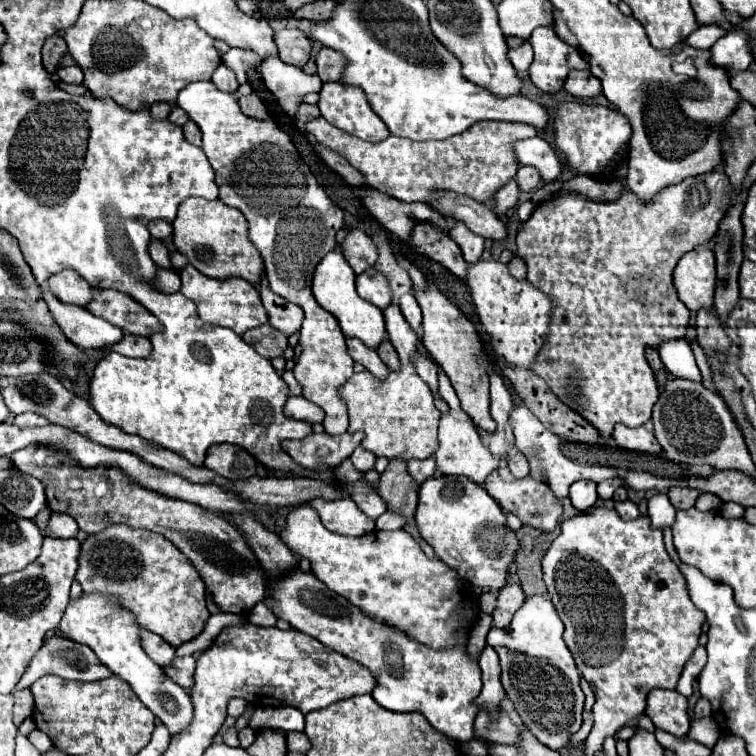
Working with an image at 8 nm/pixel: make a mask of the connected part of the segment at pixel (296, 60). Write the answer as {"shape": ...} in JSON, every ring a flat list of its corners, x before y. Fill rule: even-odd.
{"shape":[[283,29,275,33,275,43,279,47,279,59,295,65,305,67,311,57,313,41,301,29]]}

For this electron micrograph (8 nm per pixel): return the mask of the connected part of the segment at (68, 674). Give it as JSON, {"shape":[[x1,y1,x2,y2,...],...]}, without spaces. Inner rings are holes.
{"shape":[[49,637,45,641,45,645,39,649,39,653,33,657,31,665,27,667,27,673,21,677,21,681,17,683,17,689,25,689,31,687,31,683,35,683,39,677,43,675,59,675,63,679,69,681,99,681,105,677,111,677,113,673,103,667,97,659,97,655,87,647,87,645,79,645,79,643,71,643,71,639,59,639,59,637]]}

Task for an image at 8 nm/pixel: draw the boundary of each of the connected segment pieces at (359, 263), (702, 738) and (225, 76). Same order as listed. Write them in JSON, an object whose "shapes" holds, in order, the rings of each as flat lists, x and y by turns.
{"shapes":[[[353,229,347,235,347,239,341,245,341,251,357,275,363,273,367,267,373,267,379,257,375,243,361,229]],[[711,717,699,719,699,721,691,723,689,737,693,737,699,743,705,743,705,745,715,745,719,739,719,727]],[[223,63,215,69,211,81,213,81,221,91,227,91,227,93,235,93,237,87,239,87,235,73,233,73,227,65,223,65]]]}

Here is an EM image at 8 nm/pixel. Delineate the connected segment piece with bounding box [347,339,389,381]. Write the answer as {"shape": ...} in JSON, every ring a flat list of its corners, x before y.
{"shape":[[347,339,347,349,349,349,349,355,353,357,353,361,361,363,377,381,383,381,389,375,389,369,379,359,377,351,369,349,363,341,359,341,359,339]]}

